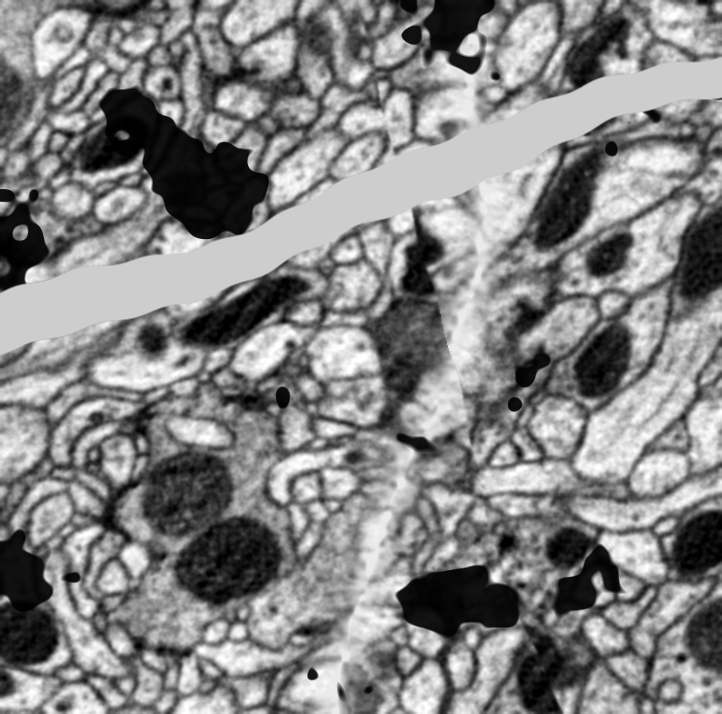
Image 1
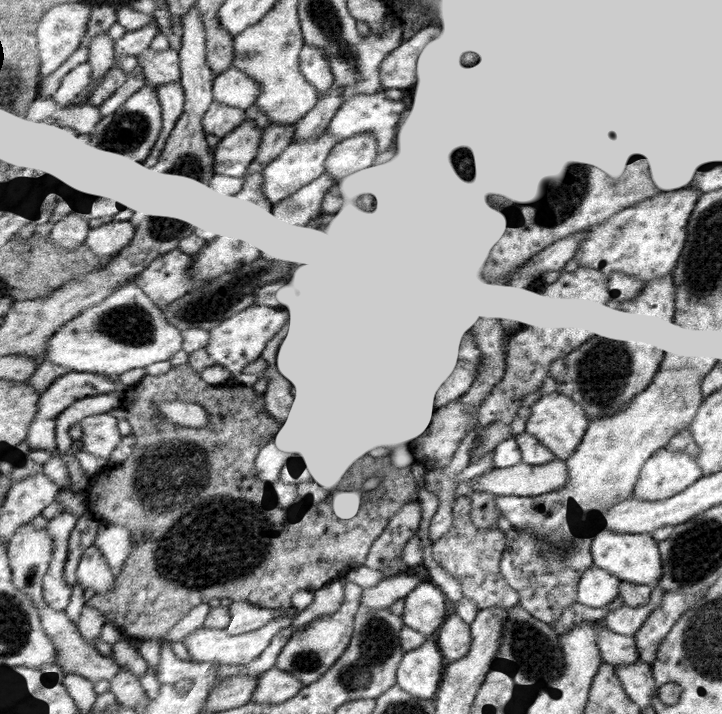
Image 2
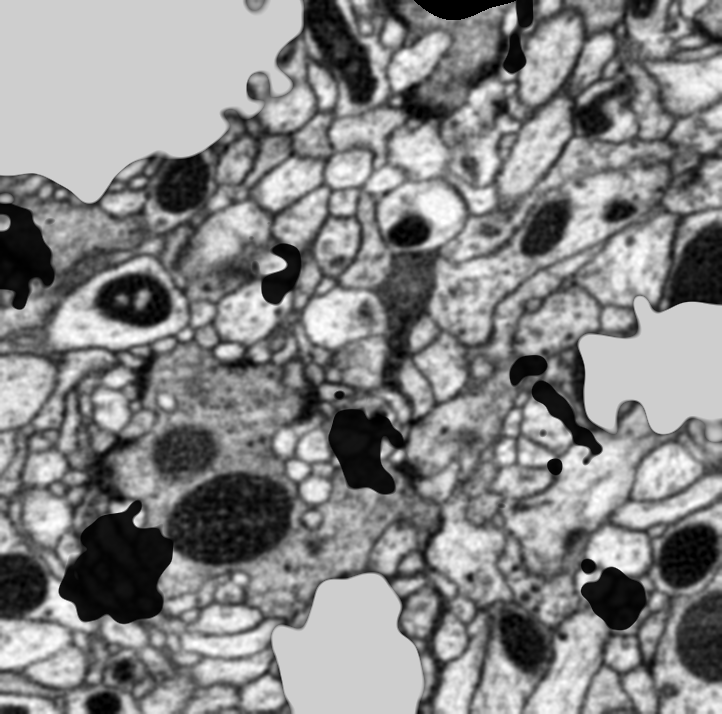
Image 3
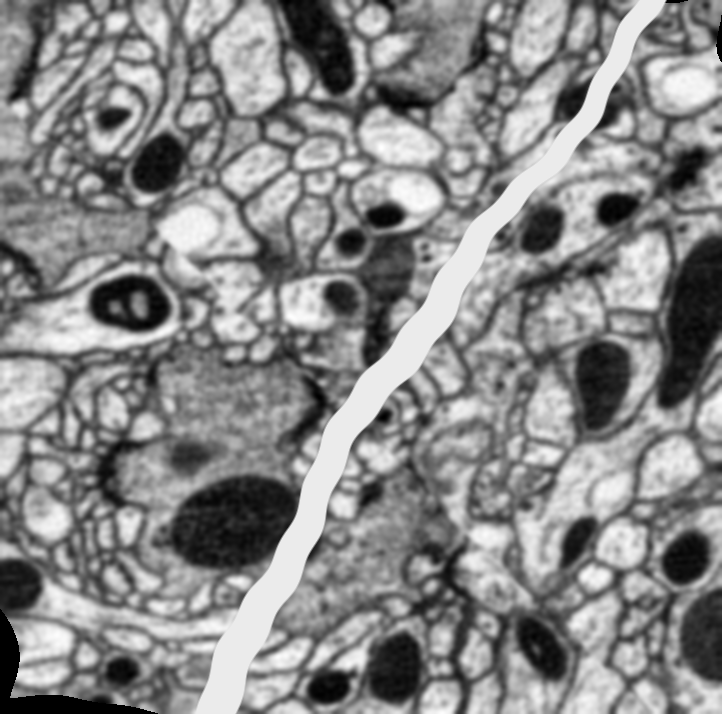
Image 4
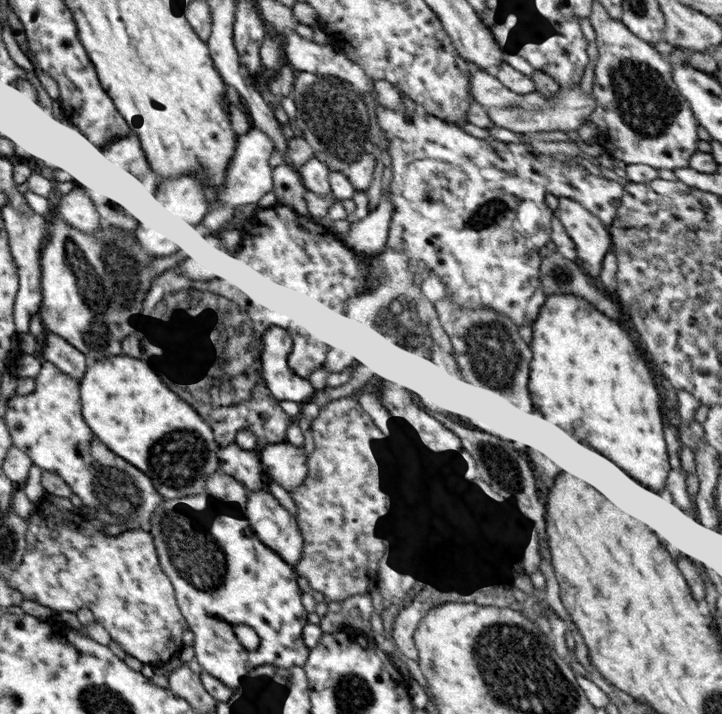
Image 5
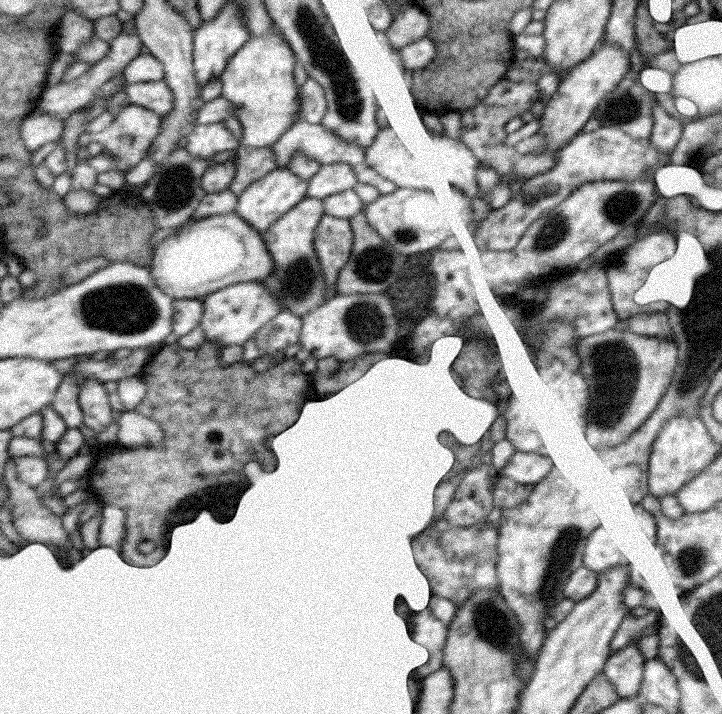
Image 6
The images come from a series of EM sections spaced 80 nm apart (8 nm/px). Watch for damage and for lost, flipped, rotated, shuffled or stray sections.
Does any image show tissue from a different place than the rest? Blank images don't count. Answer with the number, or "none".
5

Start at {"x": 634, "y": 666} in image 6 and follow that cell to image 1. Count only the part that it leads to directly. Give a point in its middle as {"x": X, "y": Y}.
{"x": 605, "y": 639}

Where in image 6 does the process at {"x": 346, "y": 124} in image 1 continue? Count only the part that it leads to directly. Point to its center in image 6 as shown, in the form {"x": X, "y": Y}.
{"x": 320, "y": 142}

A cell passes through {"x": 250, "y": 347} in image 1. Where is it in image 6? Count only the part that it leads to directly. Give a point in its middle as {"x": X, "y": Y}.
{"x": 233, "y": 316}

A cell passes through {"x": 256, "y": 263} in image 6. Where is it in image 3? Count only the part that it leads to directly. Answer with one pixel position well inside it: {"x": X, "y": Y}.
{"x": 237, "y": 238}

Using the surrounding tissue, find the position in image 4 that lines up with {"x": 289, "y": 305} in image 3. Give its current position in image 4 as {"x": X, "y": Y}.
{"x": 261, "y": 285}

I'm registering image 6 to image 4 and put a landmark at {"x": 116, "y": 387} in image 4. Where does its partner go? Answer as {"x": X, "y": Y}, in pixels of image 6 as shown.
{"x": 102, "y": 390}

